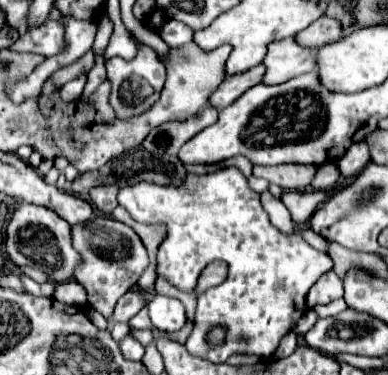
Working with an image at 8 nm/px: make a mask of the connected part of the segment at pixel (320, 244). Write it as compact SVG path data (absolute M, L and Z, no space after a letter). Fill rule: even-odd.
M306 229L302 235L306 237L306 241L310 241L310 245L314 245L314 249L328 251L328 241L322 235L316 235L312 229Z

